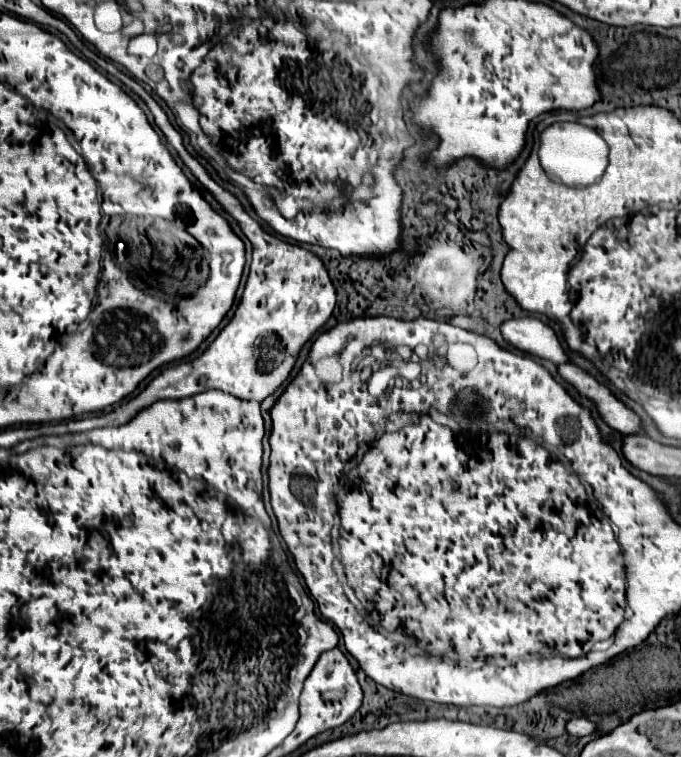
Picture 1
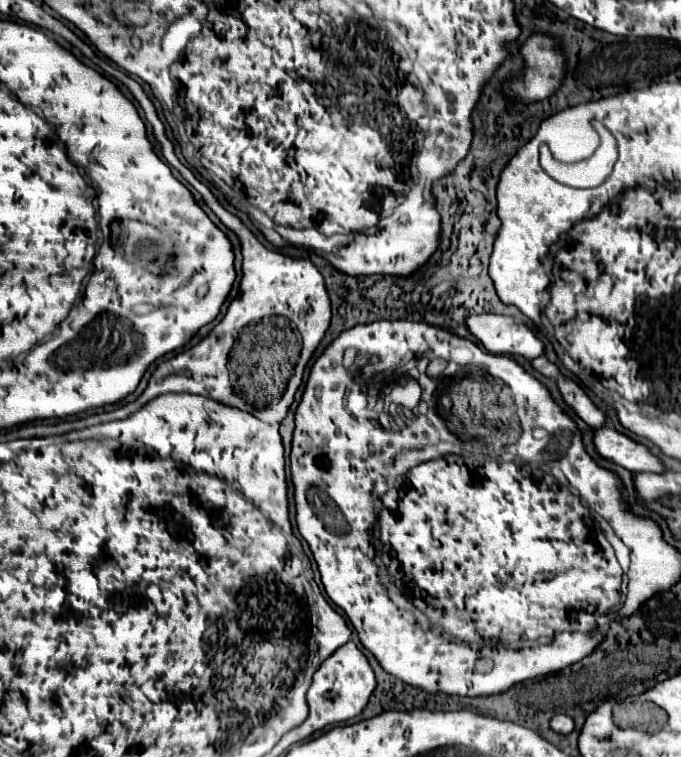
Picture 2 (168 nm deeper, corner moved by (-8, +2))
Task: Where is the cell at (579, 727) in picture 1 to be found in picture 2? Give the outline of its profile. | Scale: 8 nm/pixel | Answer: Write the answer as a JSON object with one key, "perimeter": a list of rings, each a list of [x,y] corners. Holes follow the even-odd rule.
{"perimeter":[[[555,714],[551,720],[549,720],[549,728],[559,732],[559,734],[569,734],[573,730],[573,720],[565,714]]]}

